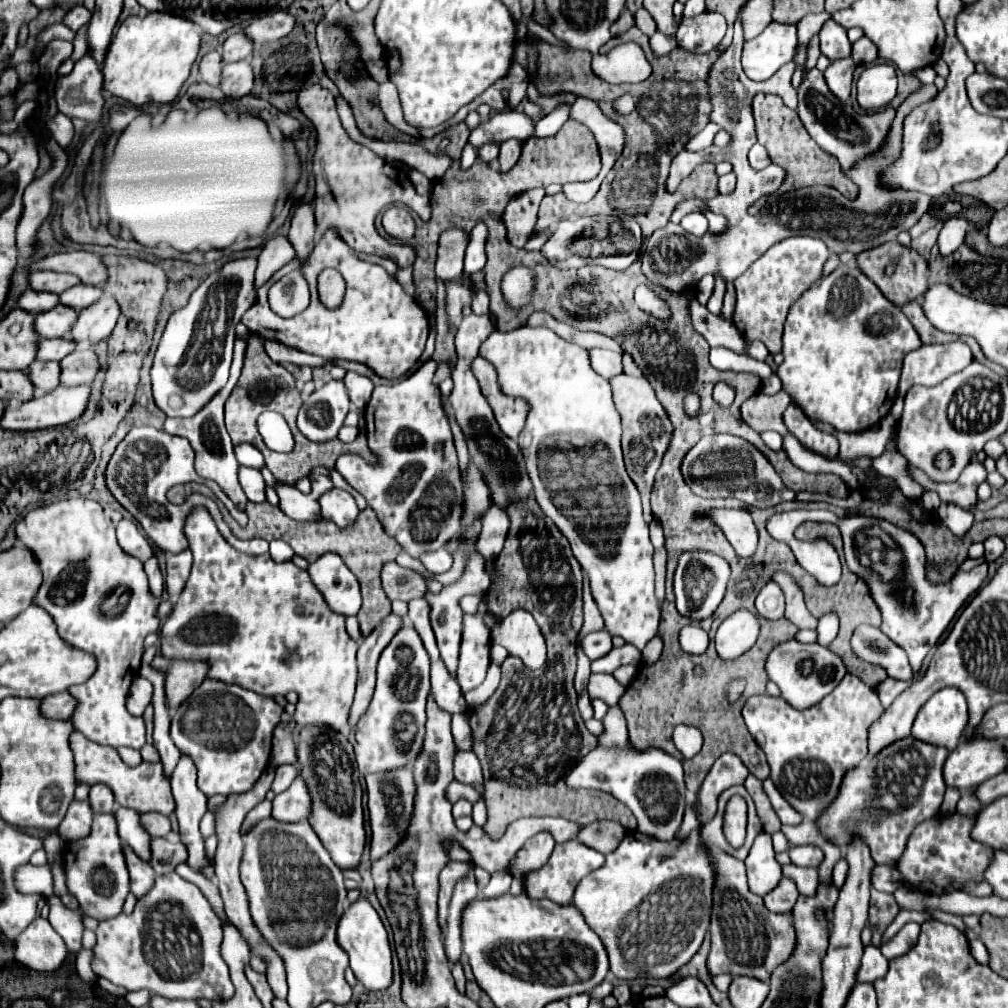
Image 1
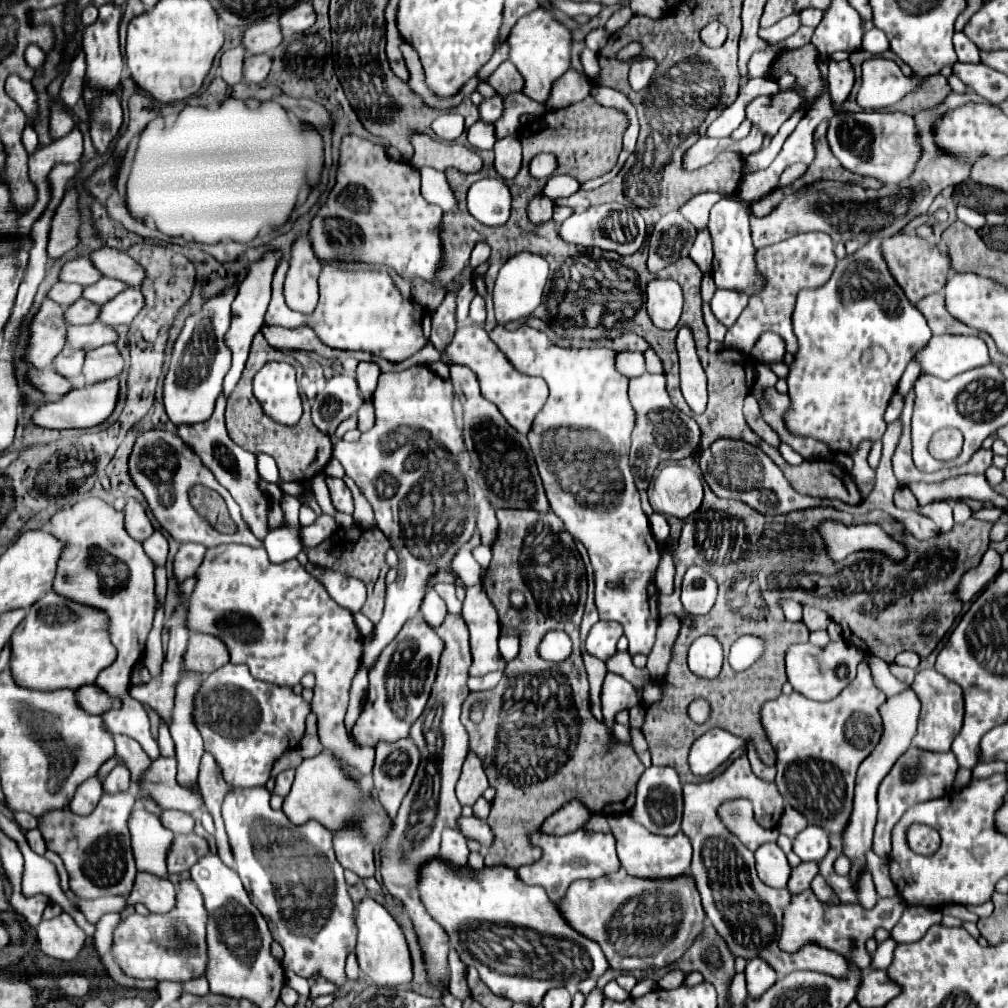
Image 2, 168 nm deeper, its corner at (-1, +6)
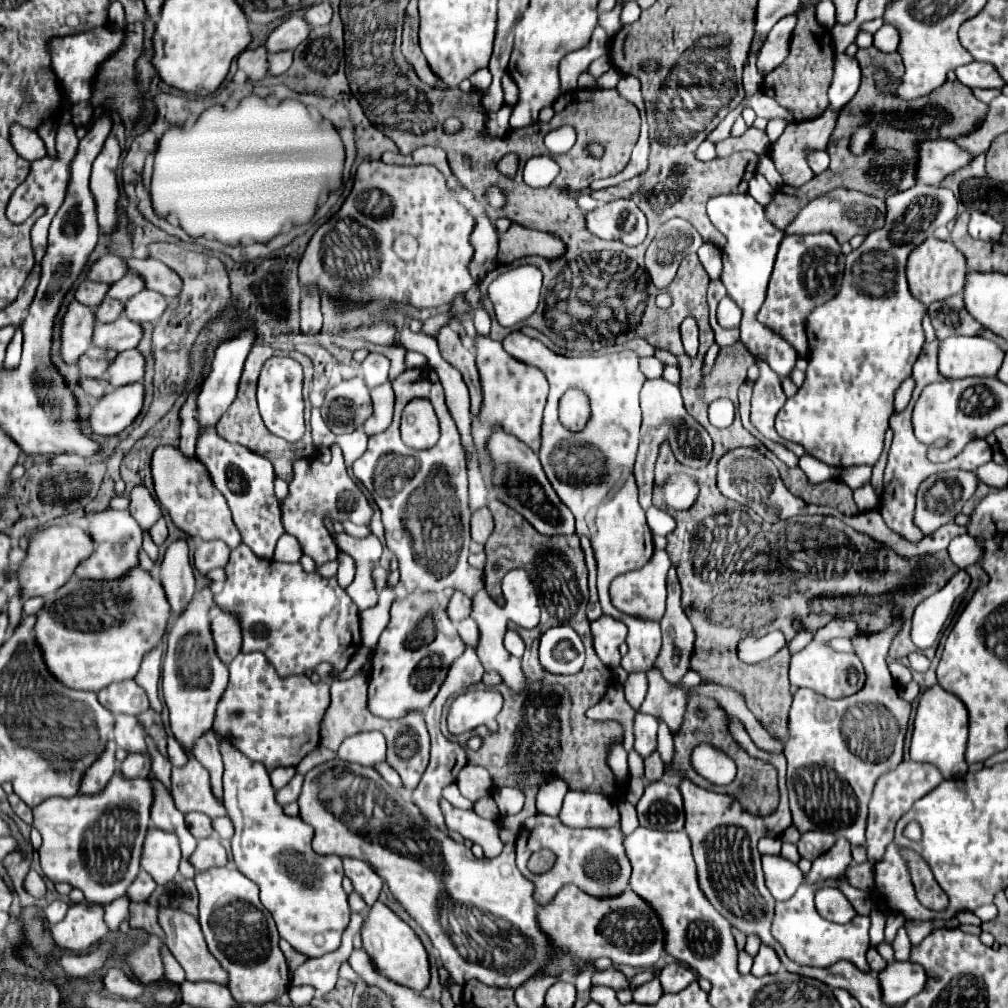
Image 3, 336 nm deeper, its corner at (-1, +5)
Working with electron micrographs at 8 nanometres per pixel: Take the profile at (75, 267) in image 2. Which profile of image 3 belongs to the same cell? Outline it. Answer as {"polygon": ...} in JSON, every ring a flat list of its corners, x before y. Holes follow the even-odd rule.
{"polygon":[[102,256,96,262,90,264,90,270,86,274,88,280,92,282,106,282,106,284,114,284,118,278,122,278,126,274,126,266,122,266,122,258,118,256]]}

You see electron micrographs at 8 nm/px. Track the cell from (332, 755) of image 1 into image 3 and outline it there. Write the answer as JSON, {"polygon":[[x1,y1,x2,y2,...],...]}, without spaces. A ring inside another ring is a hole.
{"polygon":[[342,858,342,862,344,862,346,876,354,884,354,890,364,898,368,906,372,906,382,890,382,878,374,872,374,868,368,862,356,858]]}

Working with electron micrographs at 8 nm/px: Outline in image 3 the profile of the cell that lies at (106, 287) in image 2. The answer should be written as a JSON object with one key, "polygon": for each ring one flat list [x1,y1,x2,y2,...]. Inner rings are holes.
{"polygon":[[126,274,124,278,120,278,118,282,110,284,106,298,116,298,116,300,126,300,134,294,138,294,140,290,144,290,144,282,142,278,138,278,138,274]]}

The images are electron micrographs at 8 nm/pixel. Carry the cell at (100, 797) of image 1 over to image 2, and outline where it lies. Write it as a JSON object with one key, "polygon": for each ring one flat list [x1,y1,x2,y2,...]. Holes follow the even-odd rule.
{"polygon":[[116,765,110,775,104,779,104,791,106,793,120,793,120,791,128,791,130,789,130,771,126,769,126,765]]}

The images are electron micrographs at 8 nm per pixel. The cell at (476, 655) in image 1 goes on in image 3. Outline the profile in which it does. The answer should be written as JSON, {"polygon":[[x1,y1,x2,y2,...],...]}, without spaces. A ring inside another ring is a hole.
{"polygon":[[480,590,472,596,472,610,470,610,470,618,478,624,478,630,480,630,480,638,478,638,478,658,484,666,486,672,494,670,498,672,504,682,508,686,512,686,514,690,524,690,524,674,520,670,520,660,510,656,502,644,502,638,504,638,504,632,506,632,506,626,508,626,508,618,504,614,504,610,500,606,496,606,496,602,486,594,486,590]]}

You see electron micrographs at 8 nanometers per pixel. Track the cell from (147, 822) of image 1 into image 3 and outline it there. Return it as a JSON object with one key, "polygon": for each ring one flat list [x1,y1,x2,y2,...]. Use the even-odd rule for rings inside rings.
{"polygon":[[190,812,190,814,186,814,186,822,188,822,190,834,192,834,196,840,208,838,208,836,214,834,214,830,212,830,212,820,210,820,206,814]]}

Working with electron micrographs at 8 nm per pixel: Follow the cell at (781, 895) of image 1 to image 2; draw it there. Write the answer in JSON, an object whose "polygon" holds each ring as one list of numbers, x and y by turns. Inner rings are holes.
{"polygon":[[808,861,808,863,800,863,796,869,792,869,790,881,788,881,788,891,790,893,800,893,804,889,810,887,810,881,818,875,818,863,816,861]]}

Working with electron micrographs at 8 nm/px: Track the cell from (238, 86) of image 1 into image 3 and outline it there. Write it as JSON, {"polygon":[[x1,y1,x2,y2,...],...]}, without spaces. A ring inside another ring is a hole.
{"polygon":[[276,52,268,54,268,74,270,76,280,76,284,74,292,64,292,52]]}

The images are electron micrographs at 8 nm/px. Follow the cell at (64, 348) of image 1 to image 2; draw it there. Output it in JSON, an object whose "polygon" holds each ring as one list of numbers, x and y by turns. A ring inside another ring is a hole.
{"polygon":[[100,321,90,323,90,325,72,325,72,327,68,327,66,335,68,335,68,343,72,347,84,349,84,351,92,351,102,345,118,341,116,329,102,325]]}

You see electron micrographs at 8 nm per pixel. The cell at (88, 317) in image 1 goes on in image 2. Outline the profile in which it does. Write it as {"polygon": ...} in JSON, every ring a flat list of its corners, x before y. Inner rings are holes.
{"polygon":[[128,287,120,295,116,295,112,301,102,305,100,321,104,325,116,327,116,325,130,325,130,321,142,311,144,295,138,287]]}

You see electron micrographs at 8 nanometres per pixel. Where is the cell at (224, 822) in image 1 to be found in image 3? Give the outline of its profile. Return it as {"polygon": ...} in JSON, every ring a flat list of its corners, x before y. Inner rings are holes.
{"polygon":[[210,730,206,732,194,746,194,758,210,772,210,786,212,794,220,800,222,798,222,754,220,754,220,740]]}

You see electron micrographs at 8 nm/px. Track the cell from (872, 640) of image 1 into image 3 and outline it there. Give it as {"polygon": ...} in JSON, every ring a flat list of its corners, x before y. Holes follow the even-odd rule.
{"polygon":[[912,652,908,656,908,662,910,662,910,668,916,670,916,672,926,672,928,666,930,666,930,660,922,652]]}

